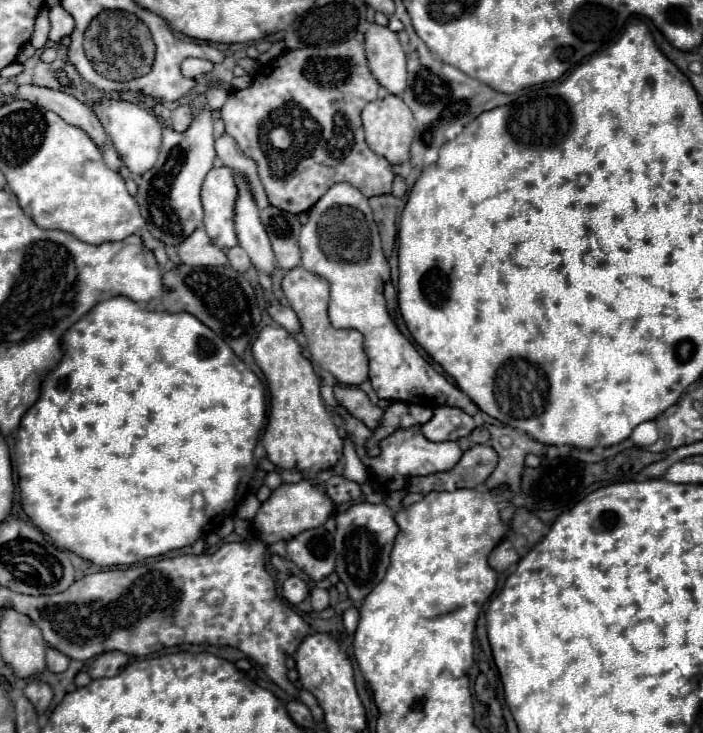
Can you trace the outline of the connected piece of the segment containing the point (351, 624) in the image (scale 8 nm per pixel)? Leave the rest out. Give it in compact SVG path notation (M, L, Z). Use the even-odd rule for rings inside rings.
M356 608L349 609L343 616L344 630L347 634L351 635L357 629L359 620L359 611Z

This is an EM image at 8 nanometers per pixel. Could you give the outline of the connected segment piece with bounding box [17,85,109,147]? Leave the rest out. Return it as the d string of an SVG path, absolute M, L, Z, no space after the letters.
M23 85L17 89L17 97L27 99L31 103L39 103L41 107L47 107L49 111L55 111L69 125L83 129L95 141L97 147L103 147L109 143L109 135L101 127L95 113L85 103L75 99L73 95L63 93L63 91L53 91L47 87Z

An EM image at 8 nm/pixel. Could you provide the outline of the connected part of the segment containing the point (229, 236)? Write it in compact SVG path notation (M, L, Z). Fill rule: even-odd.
M229 167L211 169L201 187L201 201L205 209L205 231L209 233L211 241L221 247L229 249L235 247L235 199L237 187L235 177Z

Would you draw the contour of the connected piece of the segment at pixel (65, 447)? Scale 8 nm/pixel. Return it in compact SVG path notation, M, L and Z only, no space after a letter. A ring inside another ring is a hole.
M113 297L95 305L79 323L75 323L63 335L65 351L61 363L45 377L41 385L41 395L35 405L23 415L15 436L12 457L17 473L17 487L20 503L27 517L49 537L54 546L63 551L71 551L95 565L117 567L133 565L137 561L163 555L173 549L187 547L195 543L201 535L221 527L227 515L233 515L237 503L245 497L247 483L253 475L253 449L265 426L267 418L265 387L261 379L245 367L245 363L215 335L209 327L203 327L199 319L187 313L167 313L167 311L147 311L137 307L127 297ZM209 491L203 495L203 509L193 511L193 493Z

